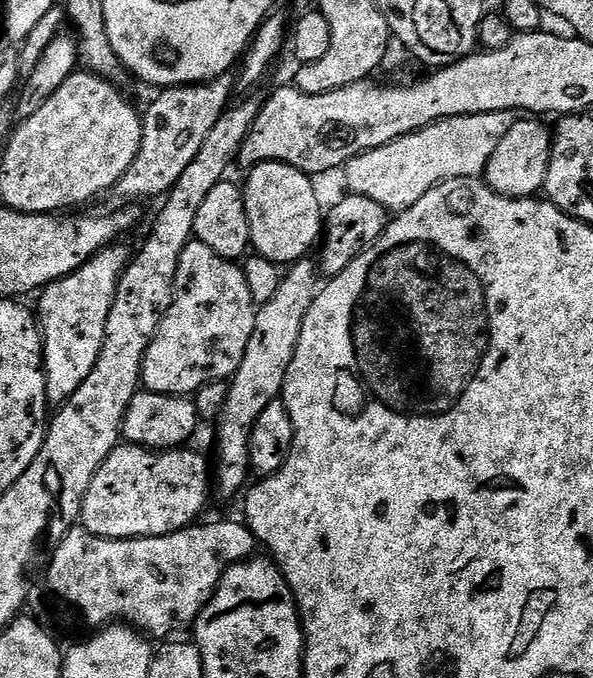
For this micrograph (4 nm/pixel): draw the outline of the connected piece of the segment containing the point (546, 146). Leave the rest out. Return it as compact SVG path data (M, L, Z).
M518 118L514 126L506 130L506 138L498 142L498 150L494 150L482 177L493 192L511 200L526 200L543 189L552 157L553 133L553 129L543 122L540 118Z

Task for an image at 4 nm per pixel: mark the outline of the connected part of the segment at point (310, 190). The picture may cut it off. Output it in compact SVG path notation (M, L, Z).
M257 164L251 169L248 181L243 181L244 205L248 215L248 225L252 235L251 247L267 260L273 260L281 266L291 266L309 255L308 251L322 236L322 208L316 197L316 188L312 185L313 177L307 172L299 172L289 164Z

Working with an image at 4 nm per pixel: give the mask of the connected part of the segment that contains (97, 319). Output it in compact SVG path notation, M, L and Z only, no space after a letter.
M120 247L104 248L74 274L47 284L39 293L38 323L44 338L44 377L49 405L66 403L74 390L90 378L90 370L98 362L106 338L106 318L110 318L110 306L114 306L116 283L130 259L130 252Z

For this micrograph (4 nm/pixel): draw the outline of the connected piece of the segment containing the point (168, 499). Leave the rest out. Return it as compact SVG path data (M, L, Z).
M121 442L117 444L116 449L102 462L102 466L94 474L90 482L90 490L86 490L82 510L80 511L79 523L90 534L95 536L105 536L107 540L141 540L143 536L165 536L171 532L177 532L187 528L199 521L204 512L204 507L208 504L208 492L210 496L210 460L204 456L199 456L196 452L187 452L187 447L169 448L167 450L153 450L151 448L139 448L136 444Z

